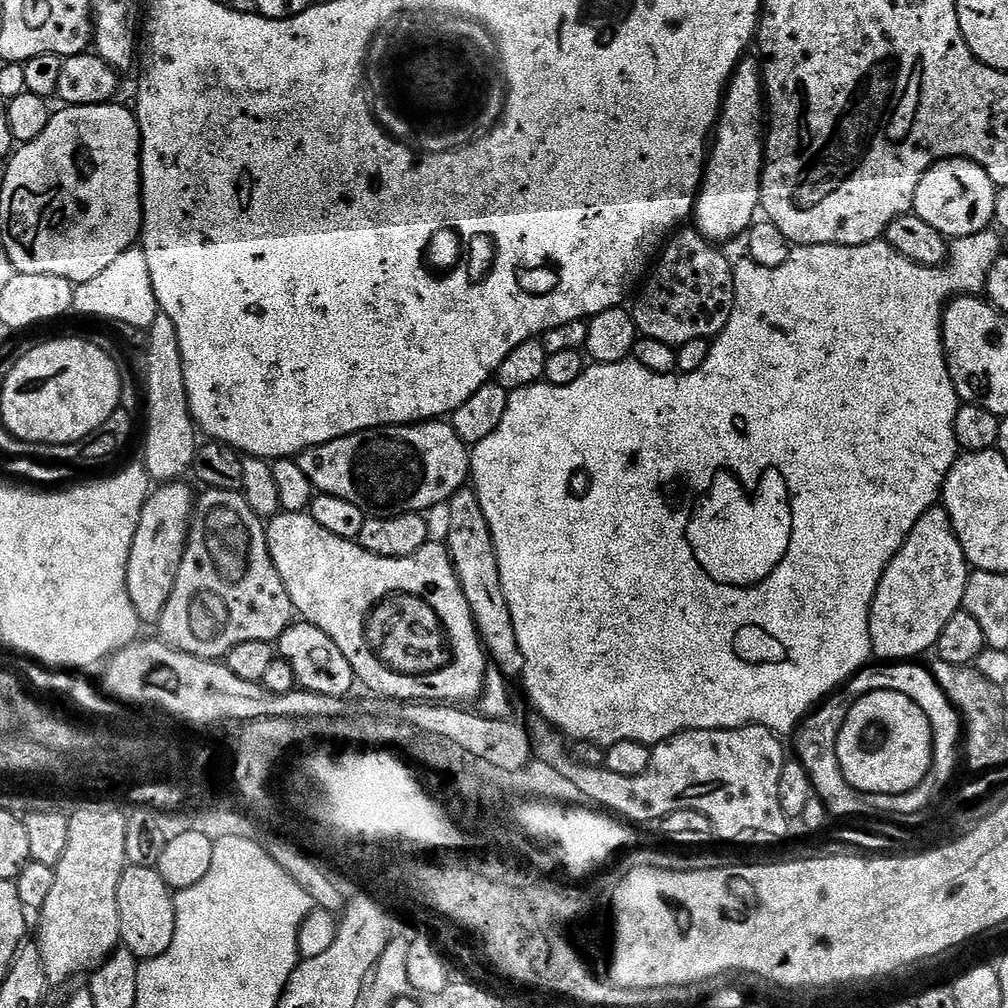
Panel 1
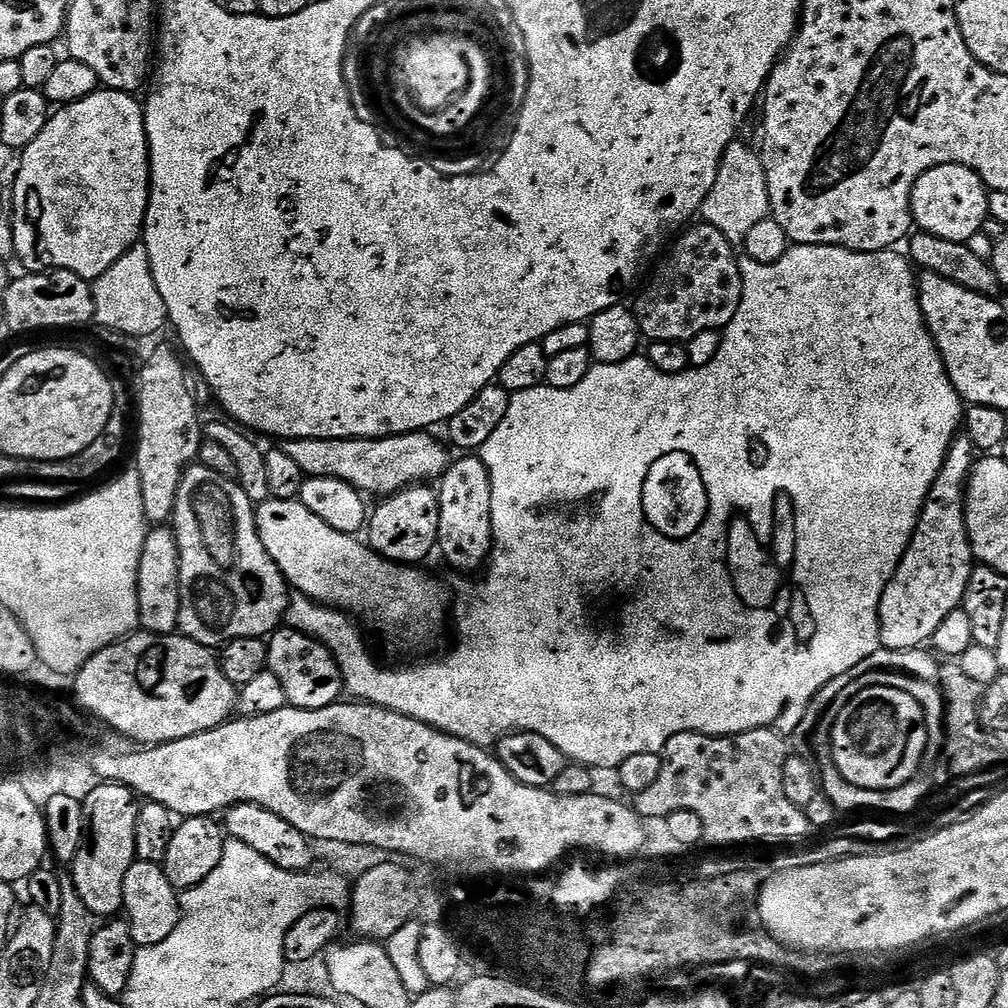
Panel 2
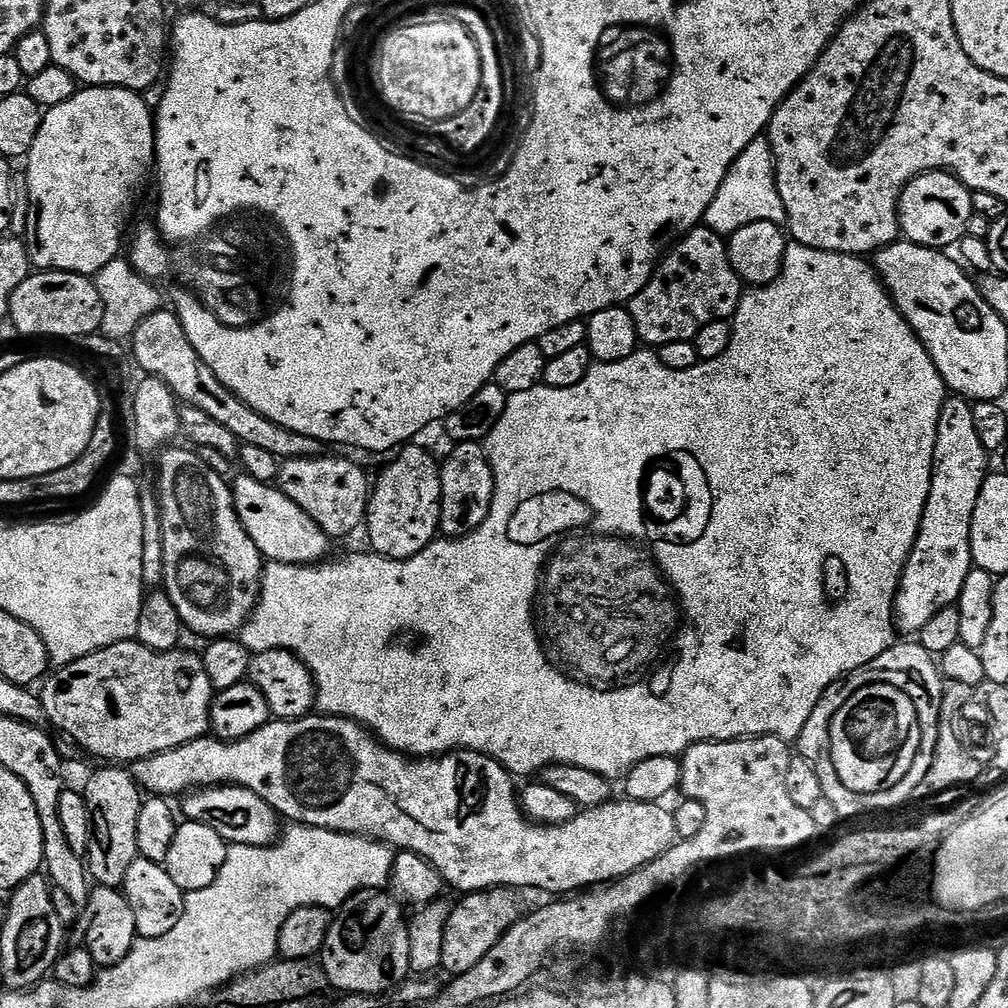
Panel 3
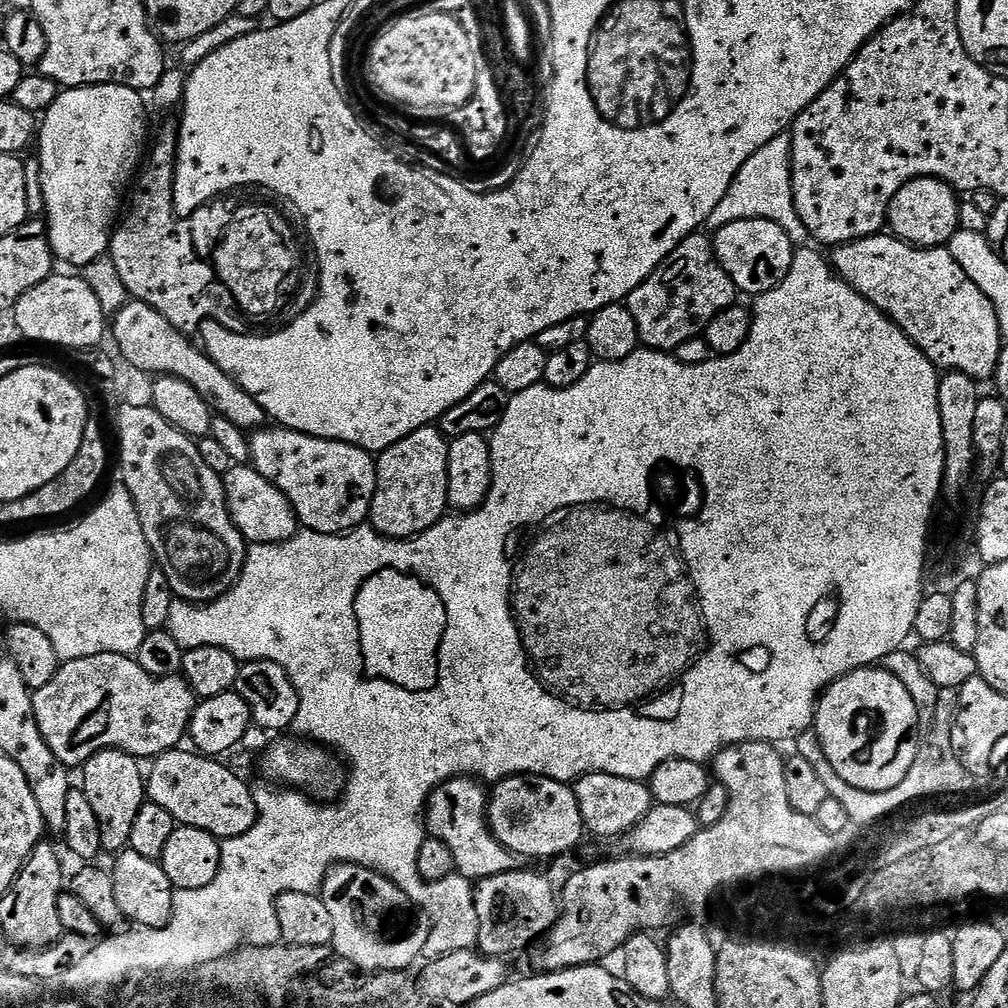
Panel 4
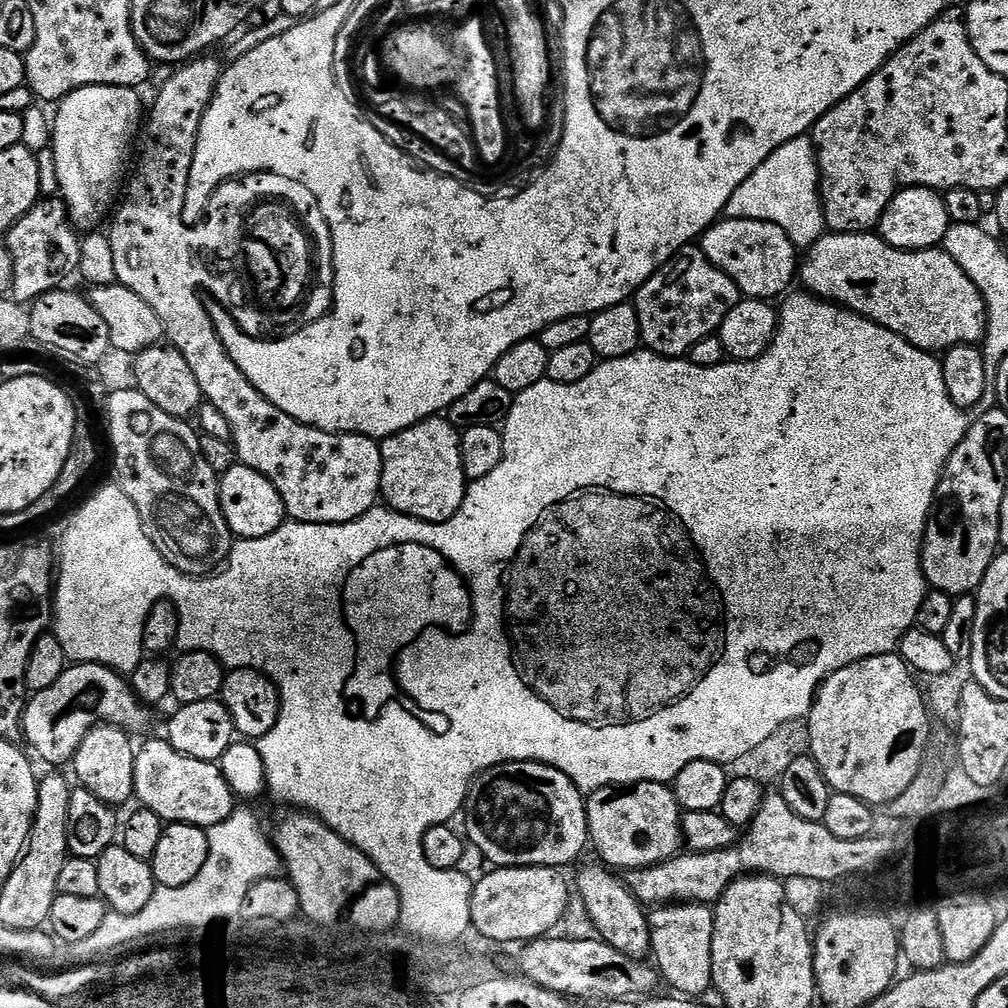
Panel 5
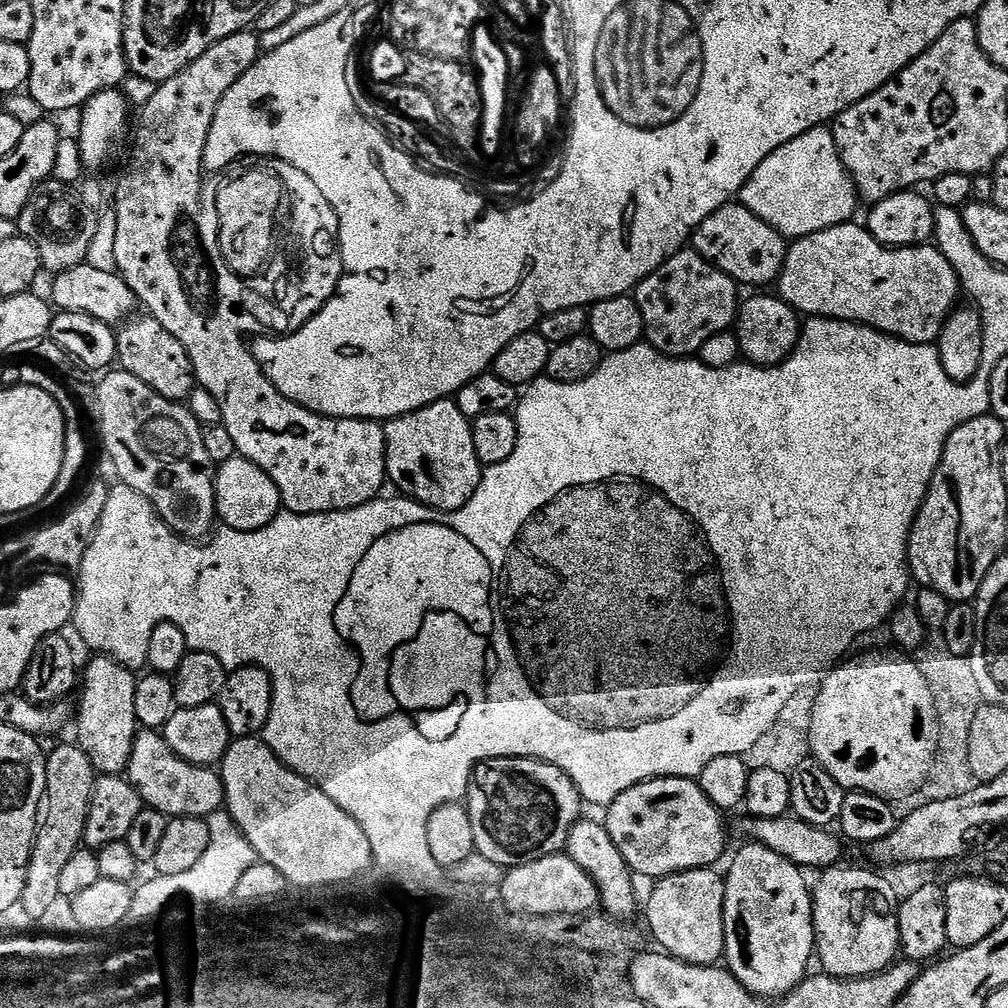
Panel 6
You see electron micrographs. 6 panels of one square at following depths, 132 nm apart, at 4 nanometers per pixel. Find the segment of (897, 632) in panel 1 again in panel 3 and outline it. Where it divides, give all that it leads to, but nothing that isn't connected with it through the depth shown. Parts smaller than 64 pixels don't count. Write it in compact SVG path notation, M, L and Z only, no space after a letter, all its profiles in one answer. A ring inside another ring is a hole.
M955 394L940 404L938 438L932 459L932 485L926 510L922 514L920 529L912 553L904 564L900 589L896 592L896 627L901 633L919 634L922 626L938 614L938 610L951 608L962 594L966 574L974 566L970 546L970 526L974 506L984 479L990 474L990 453L982 446L974 426L973 401Z

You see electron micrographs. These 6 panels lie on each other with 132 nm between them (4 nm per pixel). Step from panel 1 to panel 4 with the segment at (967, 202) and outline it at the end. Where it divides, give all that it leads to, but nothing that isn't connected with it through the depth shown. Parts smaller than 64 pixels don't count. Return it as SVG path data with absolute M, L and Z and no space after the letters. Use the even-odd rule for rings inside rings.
M923 176L910 181L894 198L888 207L887 227L891 235L915 244L917 248L945 247L955 232L960 228L960 206L957 189L945 180L937 180L934 176Z

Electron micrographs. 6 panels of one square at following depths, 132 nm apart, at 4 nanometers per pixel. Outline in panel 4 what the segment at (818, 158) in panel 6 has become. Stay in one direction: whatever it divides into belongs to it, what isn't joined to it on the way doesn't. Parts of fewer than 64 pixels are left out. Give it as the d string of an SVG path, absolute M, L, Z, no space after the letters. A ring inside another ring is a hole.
M789 131L771 139L746 160L738 174L731 183L730 189L714 210L705 225L711 231L728 226L731 222L744 220L770 220L776 221L778 226L786 230L794 246L800 246L810 238L805 223L798 218L797 208L794 204L792 188L792 136Z

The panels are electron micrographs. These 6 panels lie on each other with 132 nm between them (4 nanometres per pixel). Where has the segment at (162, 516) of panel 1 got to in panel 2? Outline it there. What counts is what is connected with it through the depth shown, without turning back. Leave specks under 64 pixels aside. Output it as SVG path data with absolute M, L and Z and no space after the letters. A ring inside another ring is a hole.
M153 527L144 543L142 558L138 562L138 614L139 627L155 636L171 636L180 627L180 555L176 533L171 527Z

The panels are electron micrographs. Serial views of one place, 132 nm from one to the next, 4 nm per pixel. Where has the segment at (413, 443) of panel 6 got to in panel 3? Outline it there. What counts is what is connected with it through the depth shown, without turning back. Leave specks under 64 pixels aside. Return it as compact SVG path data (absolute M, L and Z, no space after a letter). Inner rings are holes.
M404 446L395 453L396 461L381 474L375 477L374 487L368 498L368 515L366 529L368 540L372 543L371 551L377 556L385 556L391 560L409 560L414 558L426 546L437 539L440 532L440 507L442 506L442 478L440 477L441 461L435 460L424 448Z

